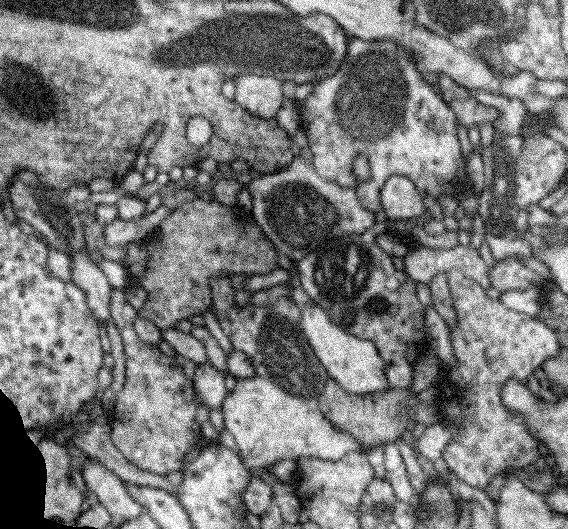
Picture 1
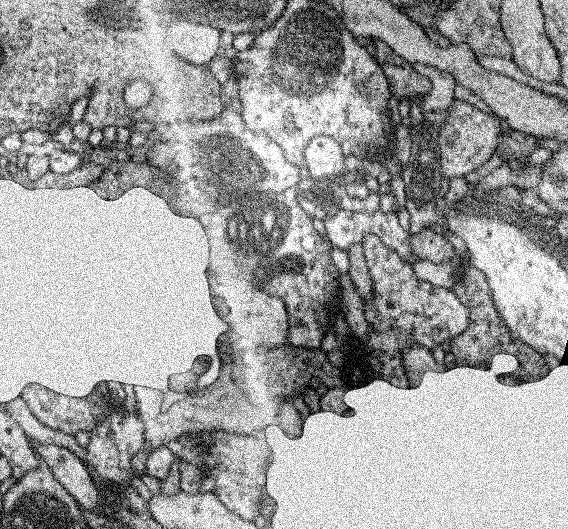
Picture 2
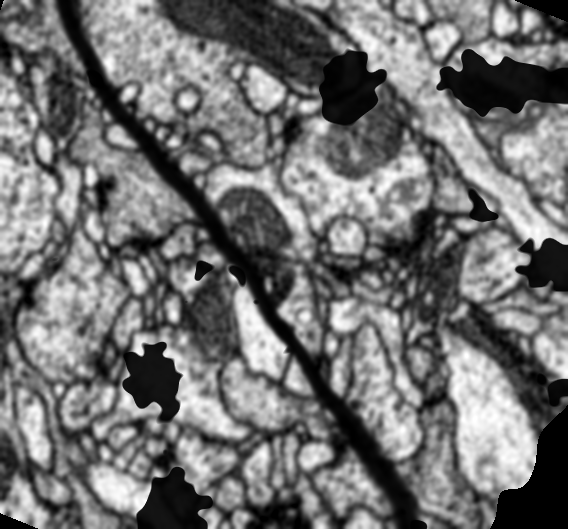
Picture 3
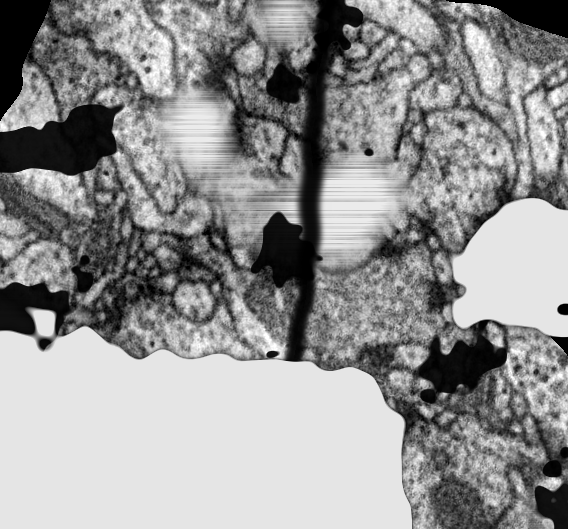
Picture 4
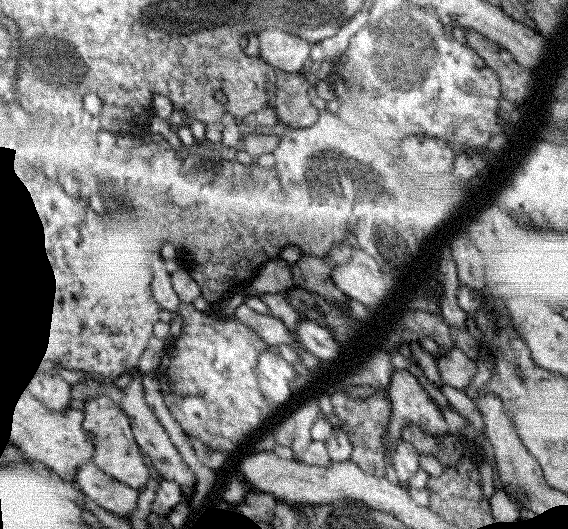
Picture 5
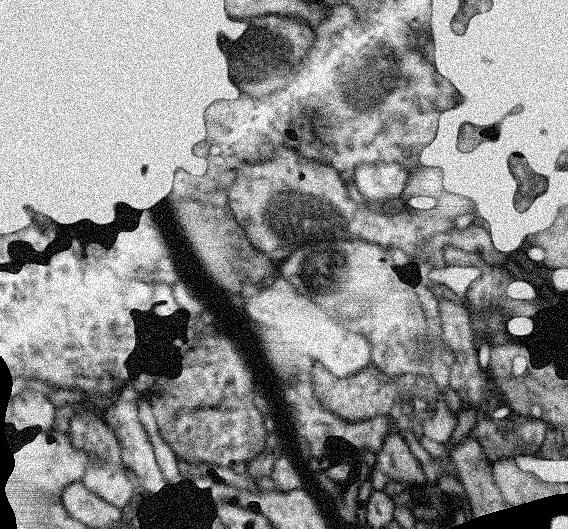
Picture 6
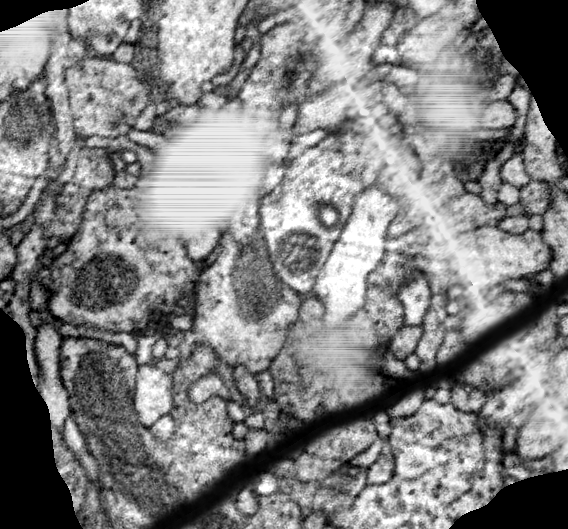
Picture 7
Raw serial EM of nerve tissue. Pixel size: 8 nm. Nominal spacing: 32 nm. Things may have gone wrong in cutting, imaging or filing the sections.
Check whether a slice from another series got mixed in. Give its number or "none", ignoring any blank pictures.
none

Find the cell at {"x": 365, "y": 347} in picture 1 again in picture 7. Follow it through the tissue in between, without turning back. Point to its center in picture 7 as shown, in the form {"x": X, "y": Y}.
{"x": 343, "y": 281}

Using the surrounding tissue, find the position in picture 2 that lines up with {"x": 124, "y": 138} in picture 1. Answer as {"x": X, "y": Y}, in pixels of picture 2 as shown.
{"x": 61, "y": 94}

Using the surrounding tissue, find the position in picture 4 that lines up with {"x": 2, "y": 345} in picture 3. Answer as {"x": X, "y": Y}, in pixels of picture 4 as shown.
{"x": 528, "y": 143}

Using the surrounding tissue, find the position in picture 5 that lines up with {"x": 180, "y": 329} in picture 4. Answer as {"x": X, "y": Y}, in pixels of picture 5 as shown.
{"x": 430, "y": 125}

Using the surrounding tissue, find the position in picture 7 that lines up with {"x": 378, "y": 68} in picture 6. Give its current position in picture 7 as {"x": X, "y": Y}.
{"x": 101, "y": 273}

